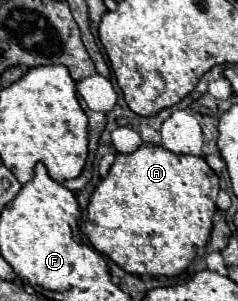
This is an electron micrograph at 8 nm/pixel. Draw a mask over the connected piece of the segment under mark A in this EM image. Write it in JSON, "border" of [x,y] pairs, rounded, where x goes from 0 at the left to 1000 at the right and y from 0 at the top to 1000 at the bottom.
{"border":[[[601,478],[559,512],[492,512],[450,591],[382,645],[366,718],[340,744],[349,777],[382,797],[408,837],[466,857],[525,904],[567,917],[744,917],[761,910],[828,837],[870,817],[895,757],[895,711],[912,698],[903,658],[920,645],[920,585],[870,551],[845,518],[735,518],[685,485]]]}

